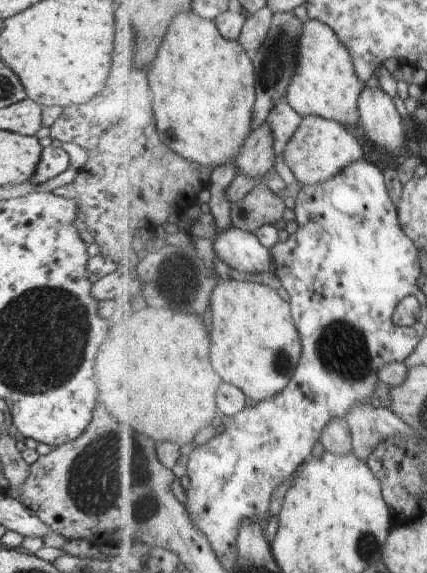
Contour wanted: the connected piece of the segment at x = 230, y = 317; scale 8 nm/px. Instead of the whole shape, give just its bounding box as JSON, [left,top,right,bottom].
[212,279,306,402]

